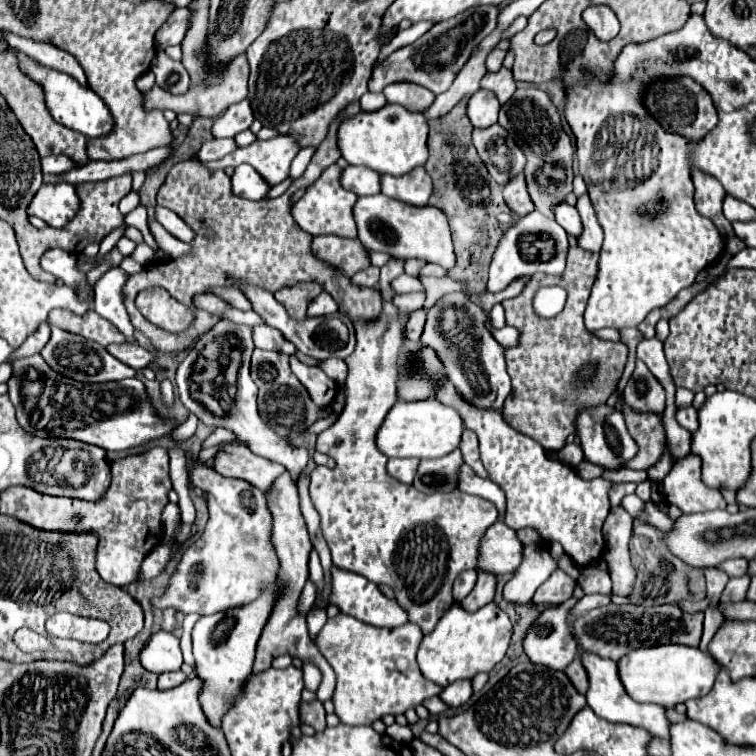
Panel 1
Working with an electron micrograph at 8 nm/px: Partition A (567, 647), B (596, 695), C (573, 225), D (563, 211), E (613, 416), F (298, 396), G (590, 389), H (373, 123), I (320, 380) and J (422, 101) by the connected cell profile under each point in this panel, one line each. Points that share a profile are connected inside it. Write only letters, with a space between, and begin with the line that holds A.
A
B
C D
E
F
G
H
I
J

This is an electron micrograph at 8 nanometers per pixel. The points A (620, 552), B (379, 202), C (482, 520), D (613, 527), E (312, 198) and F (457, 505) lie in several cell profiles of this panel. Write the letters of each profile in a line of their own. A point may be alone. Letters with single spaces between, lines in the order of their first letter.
A D
B
C F
E

